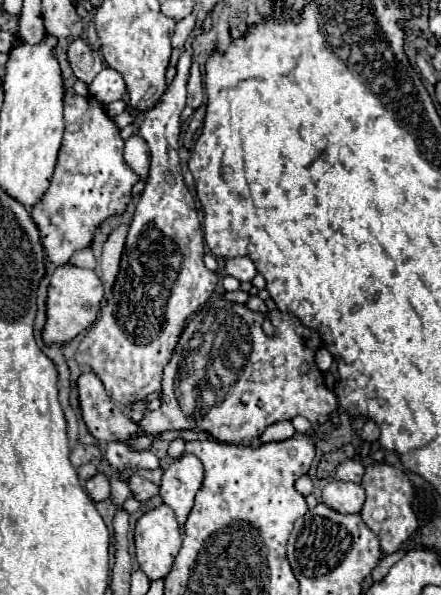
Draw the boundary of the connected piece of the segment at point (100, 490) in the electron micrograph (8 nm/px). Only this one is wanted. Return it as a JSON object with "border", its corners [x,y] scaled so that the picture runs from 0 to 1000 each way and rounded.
{"border":[[[220,795],[202,808],[193,808],[193,822],[211,842],[238,842],[252,832],[252,815],[247,805],[234,795]]]}

